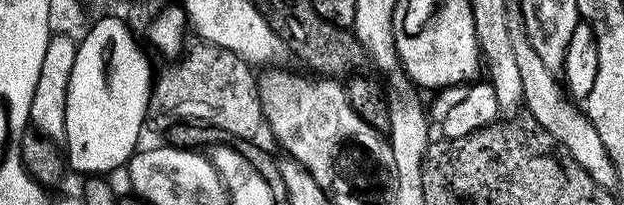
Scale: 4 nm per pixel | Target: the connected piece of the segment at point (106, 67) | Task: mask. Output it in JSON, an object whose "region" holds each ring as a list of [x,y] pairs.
{"region":[[[105,16],[102,20],[94,19],[91,23],[89,33],[84,41],[78,43],[77,57],[75,58],[75,66],[71,70],[71,78],[69,79],[69,93],[67,94],[67,106],[65,107],[65,130],[63,139],[65,144],[69,147],[67,151],[68,167],[74,168],[77,172],[89,172],[85,174],[109,174],[105,172],[113,172],[116,168],[124,169],[129,159],[137,152],[141,143],[141,127],[146,127],[147,121],[145,118],[145,111],[149,105],[149,94],[155,83],[155,76],[149,69],[149,60],[141,53],[142,45],[139,43],[138,37],[134,36],[133,32],[124,19],[116,20],[113,16]]]}

